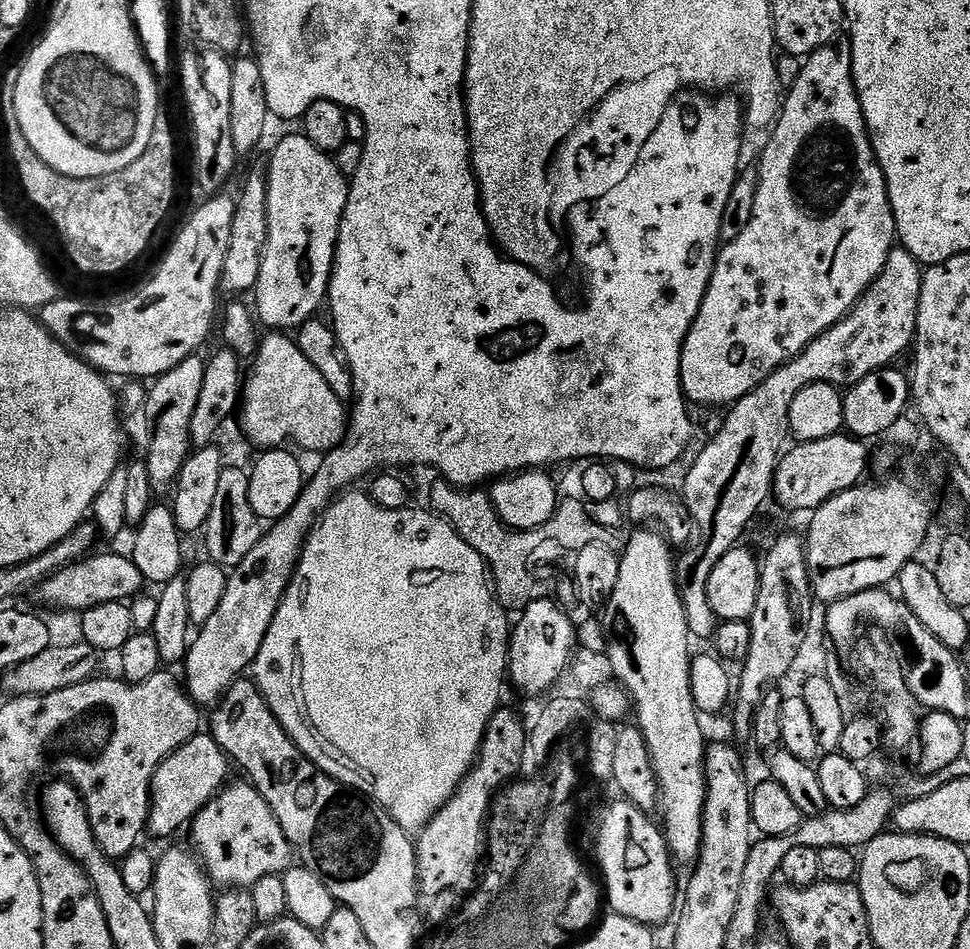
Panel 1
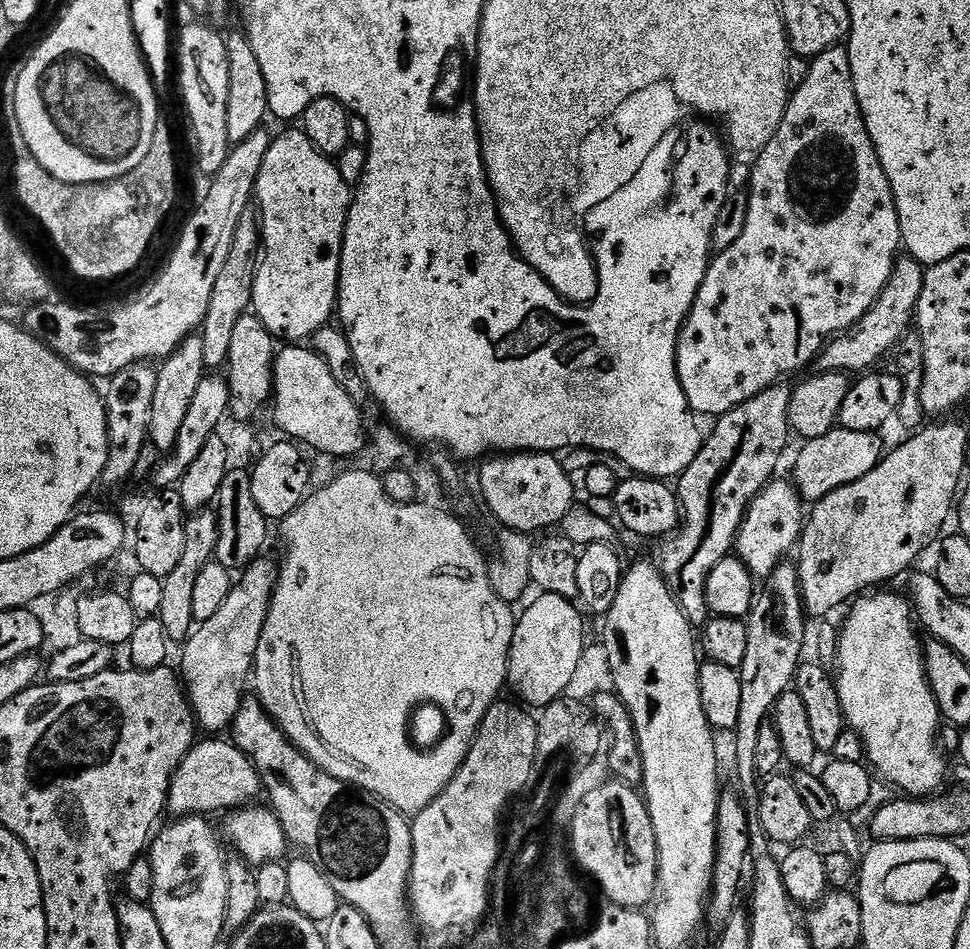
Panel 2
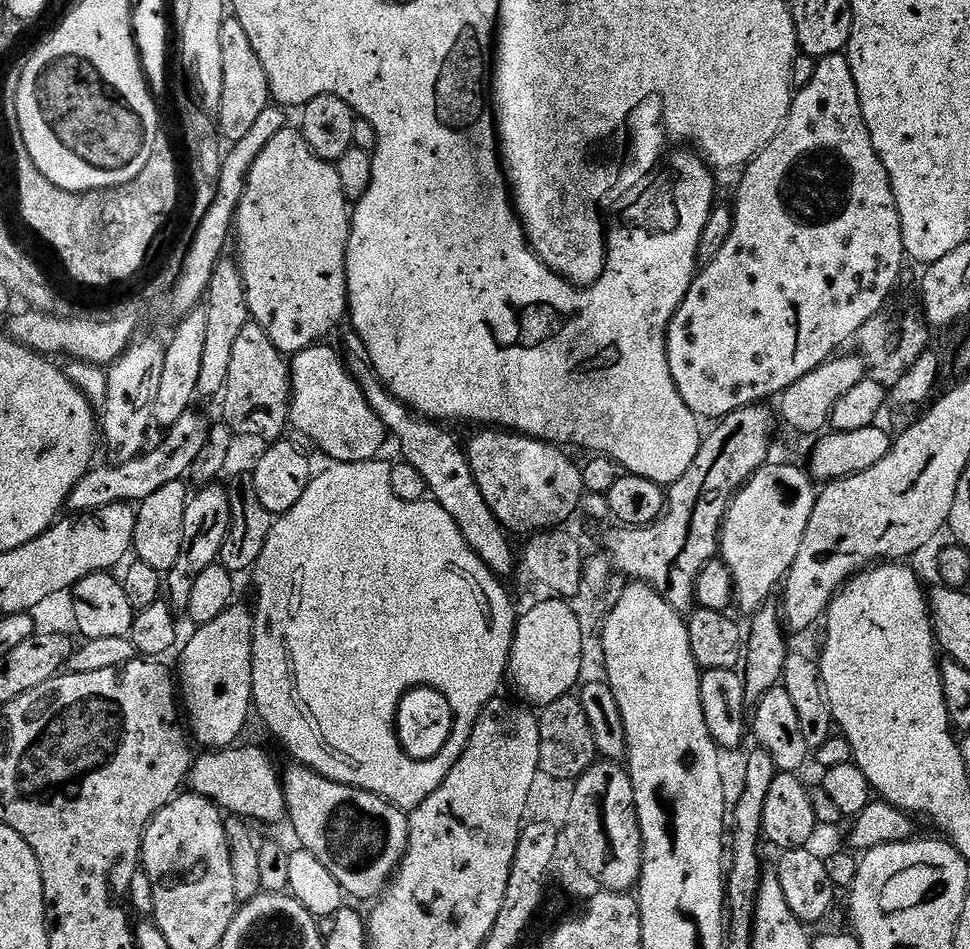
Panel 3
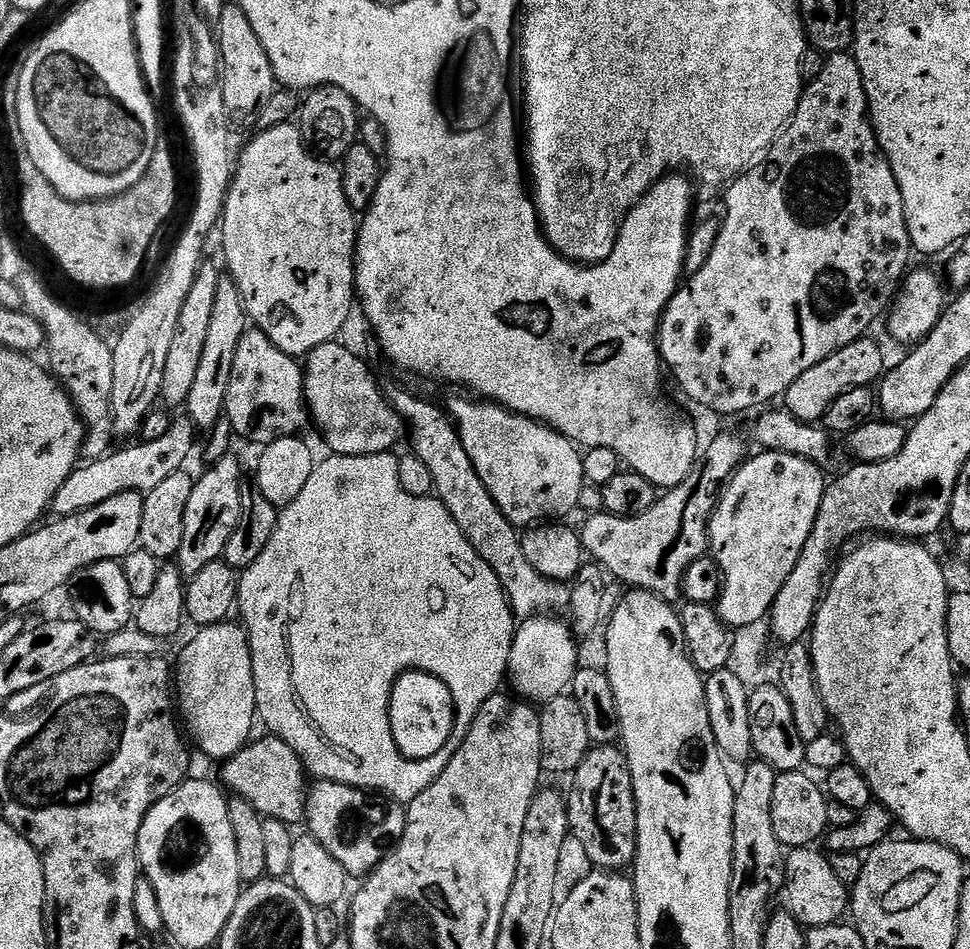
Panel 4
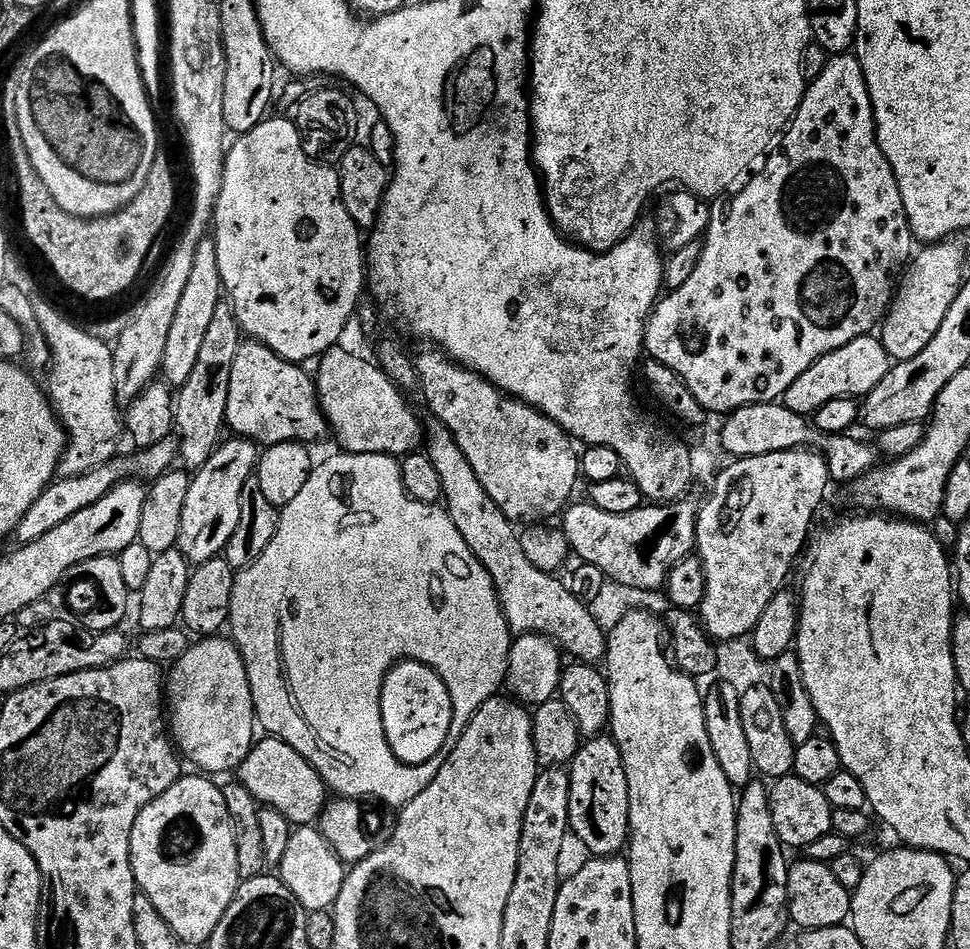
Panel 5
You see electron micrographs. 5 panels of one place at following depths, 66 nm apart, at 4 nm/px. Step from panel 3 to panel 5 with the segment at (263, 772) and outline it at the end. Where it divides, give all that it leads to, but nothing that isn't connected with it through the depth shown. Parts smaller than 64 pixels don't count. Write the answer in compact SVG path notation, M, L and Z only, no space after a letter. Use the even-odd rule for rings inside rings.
M265 735L253 743L250 754L239 766L238 783L246 786L246 790L254 794L258 803L278 810L294 826L315 825L324 813L324 807L330 802L330 789L318 774L318 770L314 770L314 766L310 766L310 762L306 762L306 758L302 758L302 754L294 750L294 746L282 742L277 736Z

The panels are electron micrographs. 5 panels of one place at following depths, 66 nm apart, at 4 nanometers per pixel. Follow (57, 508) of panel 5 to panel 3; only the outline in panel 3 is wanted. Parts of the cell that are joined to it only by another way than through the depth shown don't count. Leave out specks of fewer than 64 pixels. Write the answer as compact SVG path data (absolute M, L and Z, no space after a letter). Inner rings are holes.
M193 410L182 414L174 426L164 432L162 444L153 452L141 454L125 464L115 466L93 467L74 486L70 494L66 508L69 513L79 514L81 512L93 512L102 510L106 506L115 504L129 504L150 498L154 490L166 486L166 482L184 480L191 473L195 458L201 453L203 446L207 442L210 421L203 416L199 410Z

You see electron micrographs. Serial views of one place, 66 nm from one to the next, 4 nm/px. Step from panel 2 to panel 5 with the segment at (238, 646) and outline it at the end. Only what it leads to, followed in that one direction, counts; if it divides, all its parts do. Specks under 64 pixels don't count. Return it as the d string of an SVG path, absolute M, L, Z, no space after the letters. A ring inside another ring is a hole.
M197 639L182 654L180 660L171 665L167 673L166 704L170 709L170 735L177 749L185 757L188 755L200 767L197 769L208 774L216 774L212 772L235 773L250 754L252 745L258 736L256 707L254 698L250 694L250 678L246 674L244 659L240 649L232 643L231 639Z

